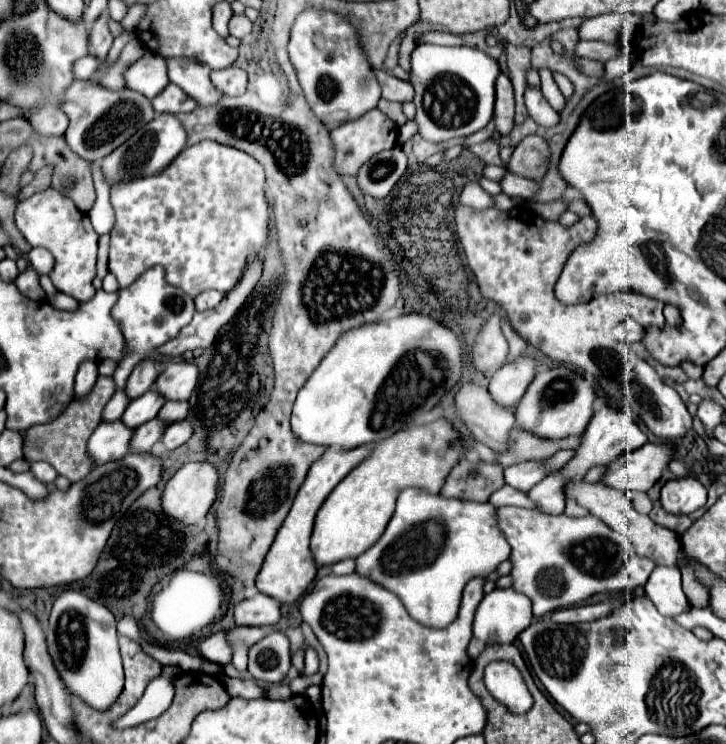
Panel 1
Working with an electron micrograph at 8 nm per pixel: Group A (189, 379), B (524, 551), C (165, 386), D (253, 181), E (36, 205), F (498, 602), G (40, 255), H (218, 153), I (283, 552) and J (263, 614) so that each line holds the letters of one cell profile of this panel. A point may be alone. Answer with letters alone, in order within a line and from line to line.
A C
B
D H
E
F
G
I
J

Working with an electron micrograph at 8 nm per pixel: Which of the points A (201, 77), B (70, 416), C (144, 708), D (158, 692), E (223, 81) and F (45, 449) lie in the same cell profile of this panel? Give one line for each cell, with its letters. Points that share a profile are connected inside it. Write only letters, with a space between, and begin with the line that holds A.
A
B F
C D
E

